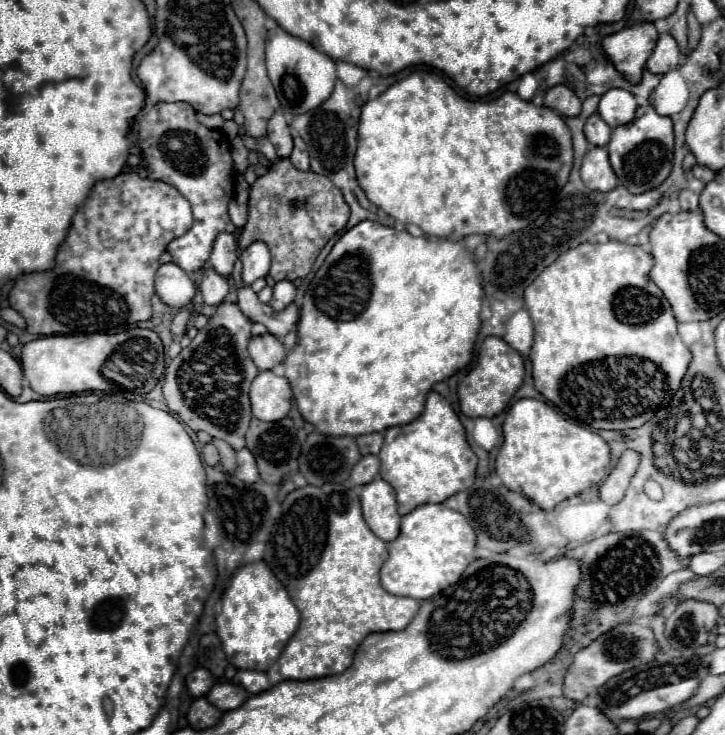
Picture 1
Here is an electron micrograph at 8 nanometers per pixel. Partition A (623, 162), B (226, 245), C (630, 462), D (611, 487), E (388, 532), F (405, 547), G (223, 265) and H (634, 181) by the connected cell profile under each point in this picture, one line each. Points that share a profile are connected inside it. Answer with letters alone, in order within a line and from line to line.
A H
B G
C D
E
F

